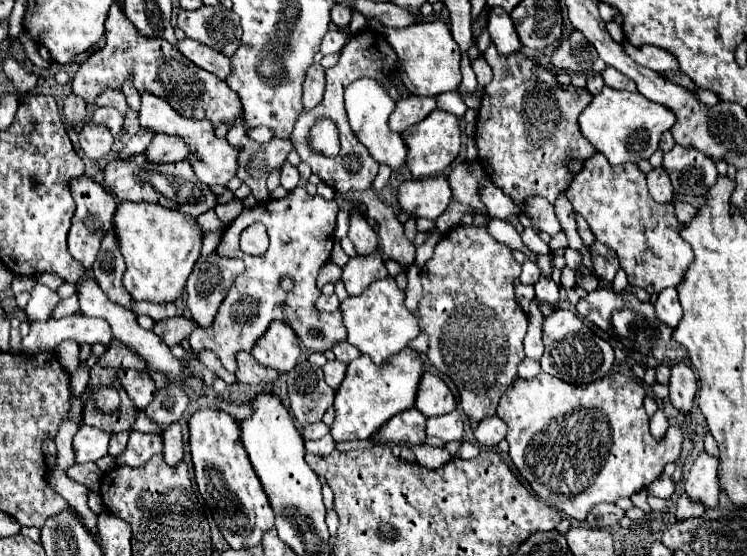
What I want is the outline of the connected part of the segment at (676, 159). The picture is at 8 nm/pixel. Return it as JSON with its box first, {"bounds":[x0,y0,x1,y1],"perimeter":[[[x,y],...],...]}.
{"bounds":[663,146,717,194],"perimeter":[[[673,146],[663,154],[663,170],[667,170],[675,192],[679,194],[705,194],[717,180],[715,162],[695,148]]]}

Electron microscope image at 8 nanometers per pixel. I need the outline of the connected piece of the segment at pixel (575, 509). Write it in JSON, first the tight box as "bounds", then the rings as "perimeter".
{"bounds":[497,372,681,522],"perimeter":[[[545,372],[531,380],[517,378],[503,394],[497,416],[509,426],[509,456],[519,474],[529,482],[535,494],[549,506],[563,510],[567,516],[585,522],[587,512],[599,502],[615,502],[629,498],[641,488],[655,482],[667,462],[675,462],[681,452],[681,428],[669,426],[665,440],[657,442],[649,432],[649,416],[643,408],[645,390],[637,380],[625,374],[609,374],[587,386],[573,386]]]}

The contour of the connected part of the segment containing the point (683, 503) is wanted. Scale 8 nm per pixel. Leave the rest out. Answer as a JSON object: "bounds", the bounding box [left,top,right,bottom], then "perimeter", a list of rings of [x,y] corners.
{"bounds":[675,494,705,520],"perimeter":[[[681,494],[681,496],[679,496],[677,508],[675,508],[675,518],[677,518],[677,520],[687,520],[687,518],[699,516],[699,514],[703,514],[703,512],[705,512],[705,508],[703,508],[701,504],[691,502],[687,494]]]}

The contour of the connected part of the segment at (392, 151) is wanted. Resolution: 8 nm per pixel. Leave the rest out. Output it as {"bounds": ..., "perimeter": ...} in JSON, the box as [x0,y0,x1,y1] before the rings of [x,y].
{"bounds":[345,78,407,170],"perimeter":[[[371,78],[355,80],[351,86],[345,88],[345,108],[347,108],[351,130],[355,132],[359,142],[369,150],[369,154],[379,164],[387,164],[393,170],[401,168],[405,164],[405,158],[407,158],[407,148],[403,144],[403,138],[399,134],[391,132],[387,126],[387,118],[395,108],[395,100],[387,94],[383,84],[371,80]]]}

